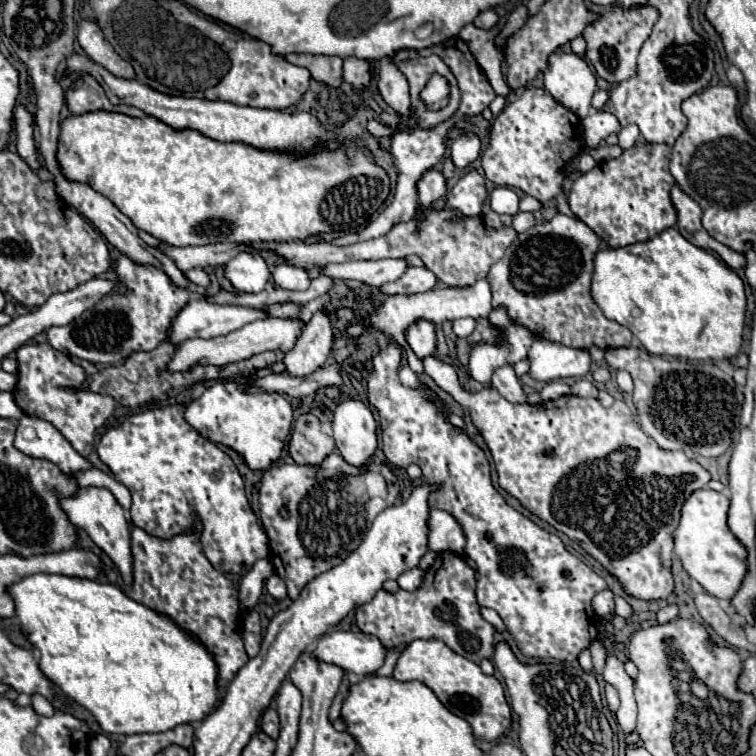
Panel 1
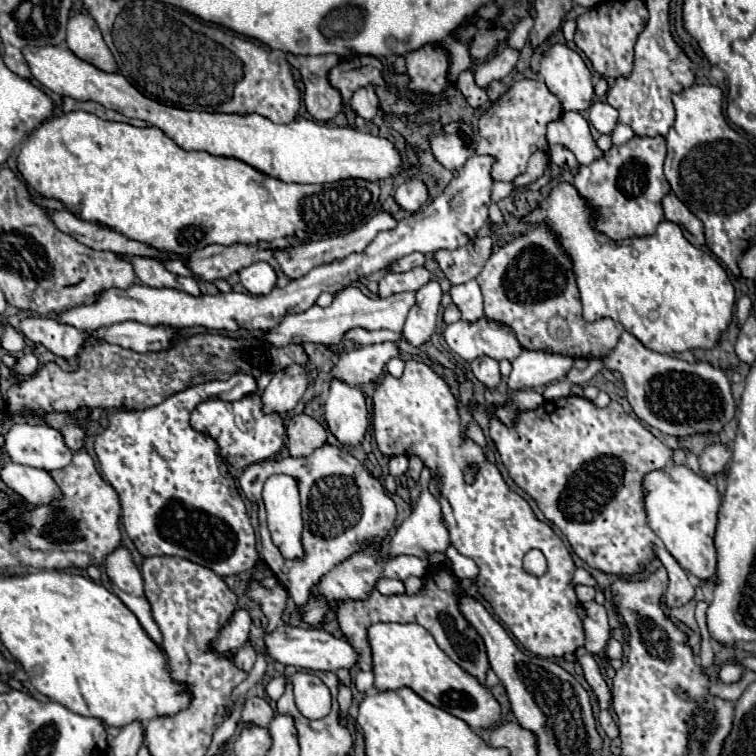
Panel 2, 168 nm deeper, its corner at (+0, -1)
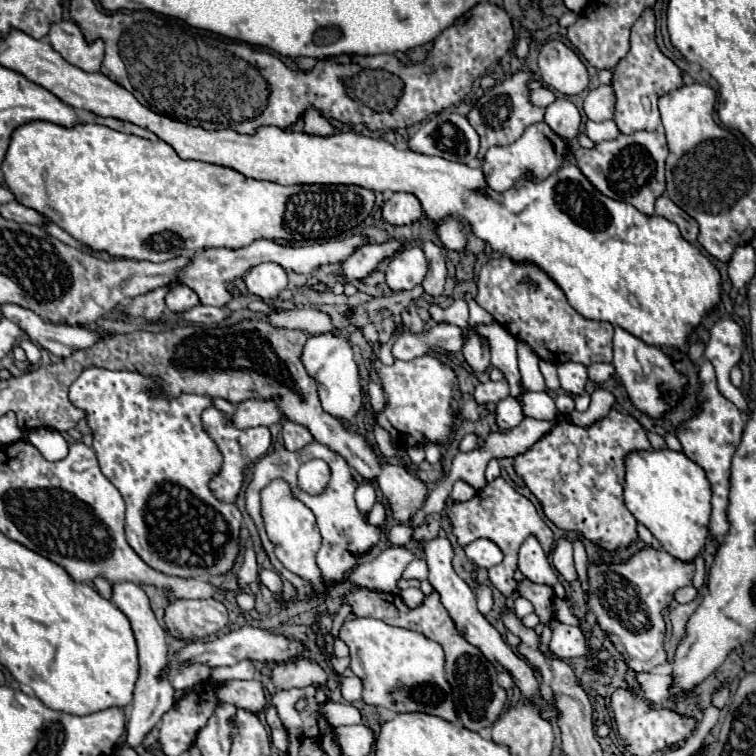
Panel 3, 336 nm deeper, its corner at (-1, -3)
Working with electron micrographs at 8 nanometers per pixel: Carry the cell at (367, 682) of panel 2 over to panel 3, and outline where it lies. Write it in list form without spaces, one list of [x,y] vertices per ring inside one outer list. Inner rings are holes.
[[[354,675],[350,677],[344,677],[340,681],[340,691],[342,691],[342,697],[354,697],[354,701],[358,699],[358,691],[362,691],[362,681]]]

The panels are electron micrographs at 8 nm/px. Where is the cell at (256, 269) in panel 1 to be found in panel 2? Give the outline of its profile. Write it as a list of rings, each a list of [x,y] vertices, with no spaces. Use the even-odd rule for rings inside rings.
[[[257,261],[239,271],[239,281],[253,295],[267,295],[275,287],[277,275],[269,263]]]

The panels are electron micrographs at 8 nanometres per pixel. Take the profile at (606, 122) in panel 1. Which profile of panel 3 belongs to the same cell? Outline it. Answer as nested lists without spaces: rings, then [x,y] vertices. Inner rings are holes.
[[[598,85],[590,89],[584,99],[584,113],[592,121],[606,121],[614,117],[614,91],[612,85]]]

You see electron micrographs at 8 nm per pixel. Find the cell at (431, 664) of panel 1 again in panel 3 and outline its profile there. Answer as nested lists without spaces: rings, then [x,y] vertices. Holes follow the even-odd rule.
[[[350,619],[340,627],[340,639],[350,649],[350,669],[362,681],[362,701],[374,707],[384,707],[394,713],[428,713],[456,723],[458,717],[452,705],[452,691],[444,679],[444,651],[436,641],[426,639],[416,631],[386,625],[378,619]]]

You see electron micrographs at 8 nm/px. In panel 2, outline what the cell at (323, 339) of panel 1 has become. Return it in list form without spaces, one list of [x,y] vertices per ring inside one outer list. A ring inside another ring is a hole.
[[[293,363],[293,367],[277,371],[269,387],[261,393],[263,411],[267,413],[293,411],[301,401],[307,385],[309,385],[307,365]]]

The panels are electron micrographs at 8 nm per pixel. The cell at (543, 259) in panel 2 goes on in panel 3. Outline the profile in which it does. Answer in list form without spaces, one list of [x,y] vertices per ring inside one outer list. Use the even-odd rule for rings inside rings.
[[[494,257],[478,271],[478,293],[476,301],[492,313],[492,317],[510,331],[516,339],[526,341],[534,353],[554,365],[566,361],[590,363],[612,363],[612,333],[614,327],[608,323],[584,319],[576,309],[570,307],[562,289],[536,265],[514,263],[508,257]]]

